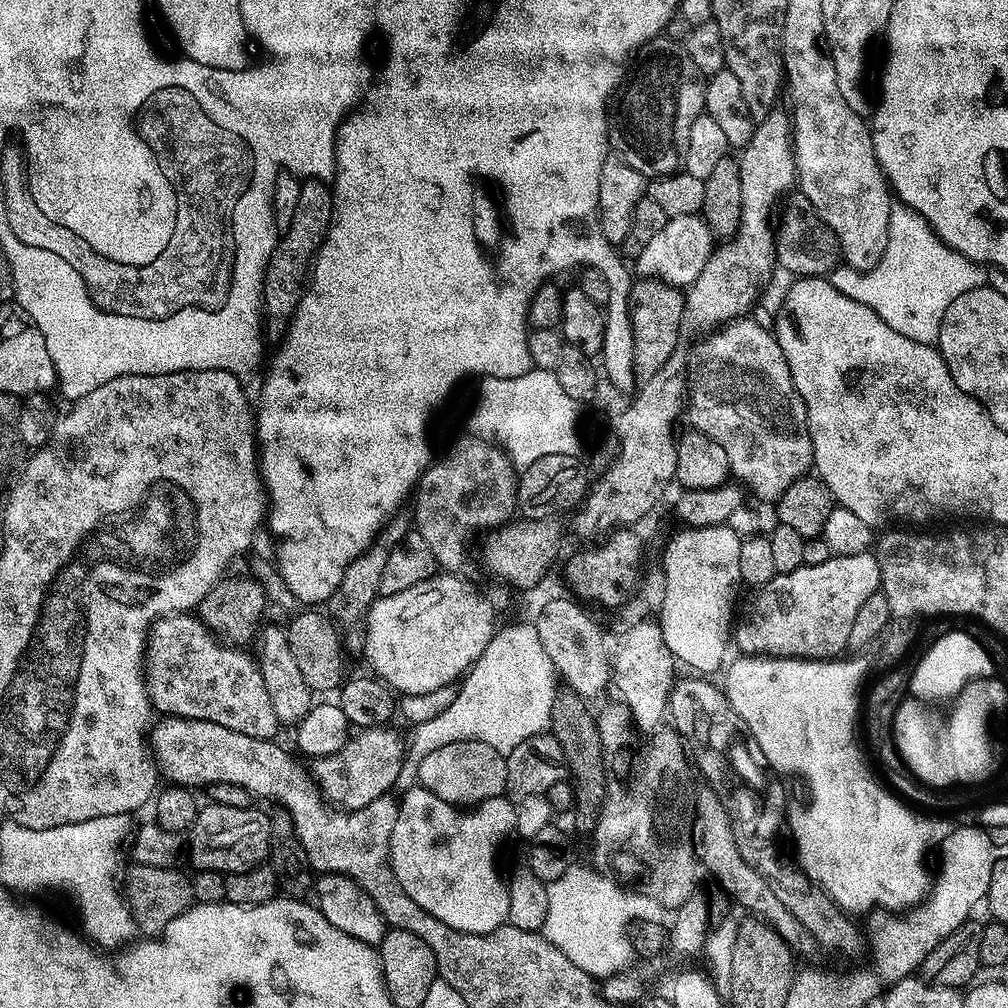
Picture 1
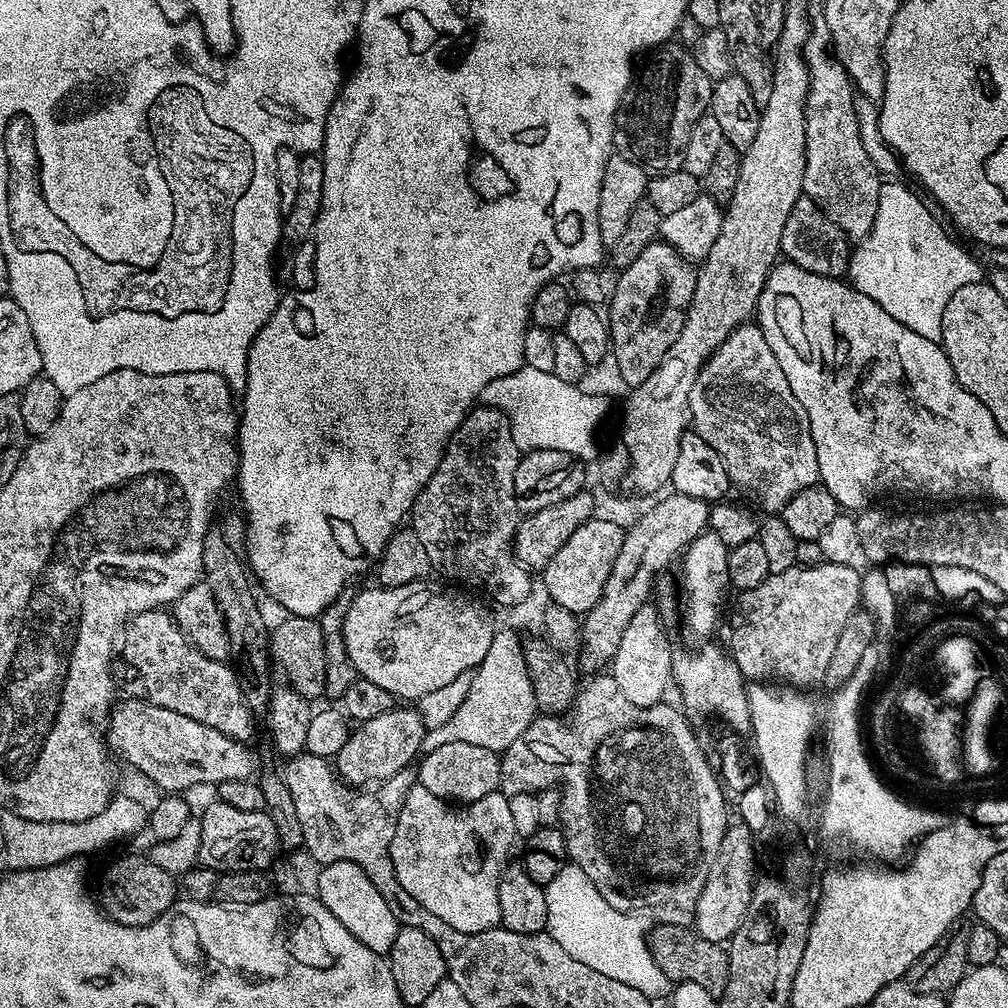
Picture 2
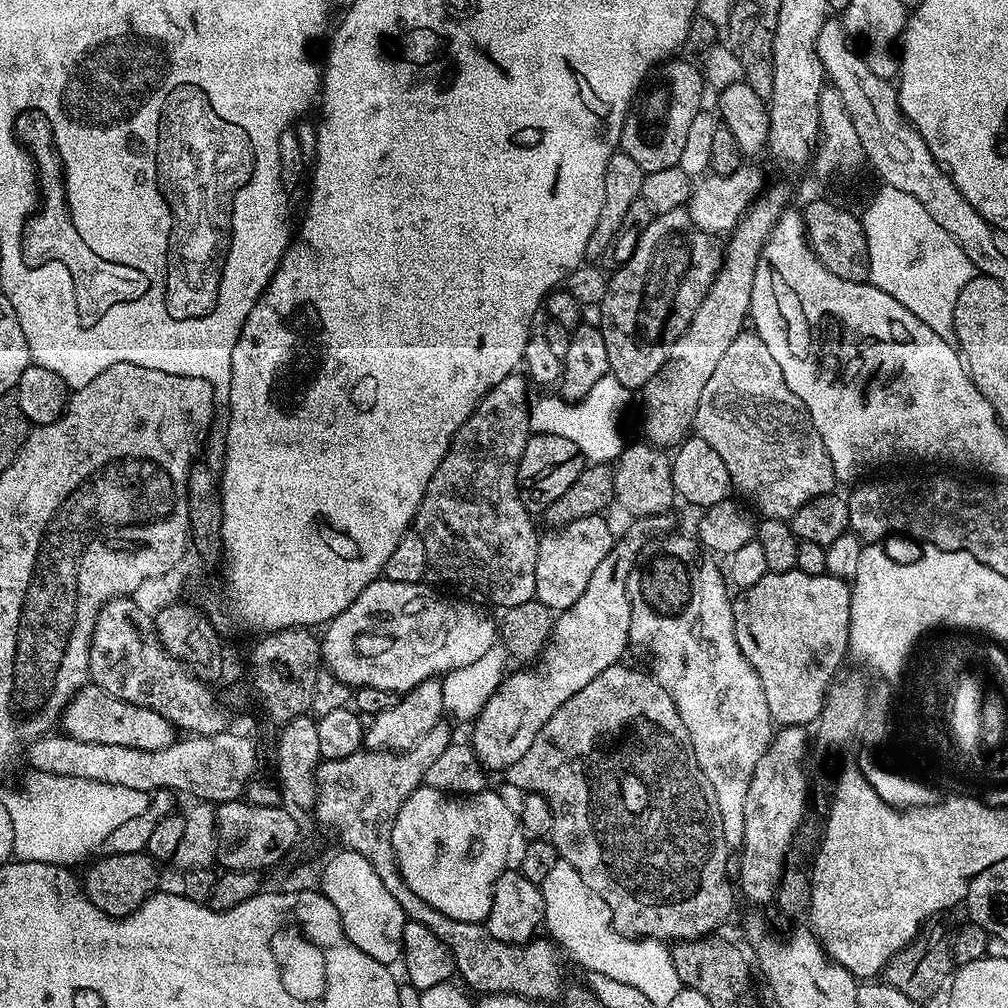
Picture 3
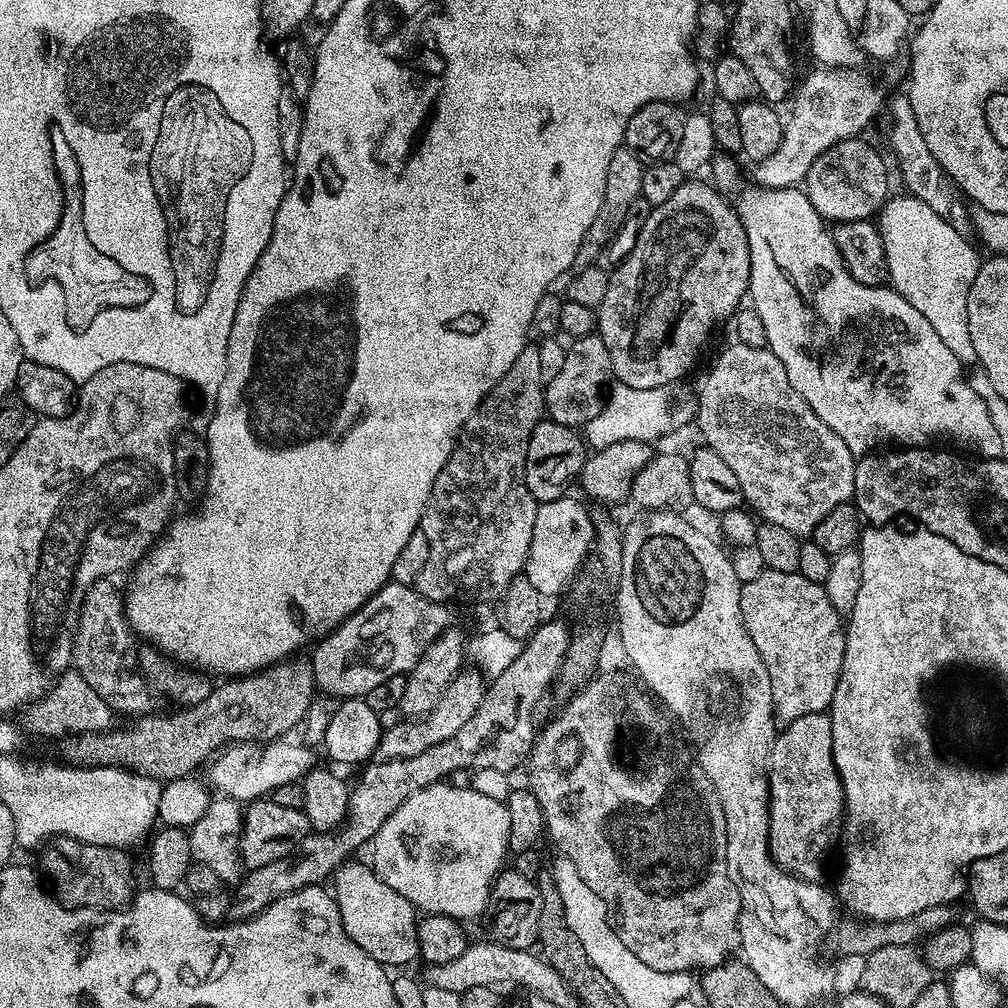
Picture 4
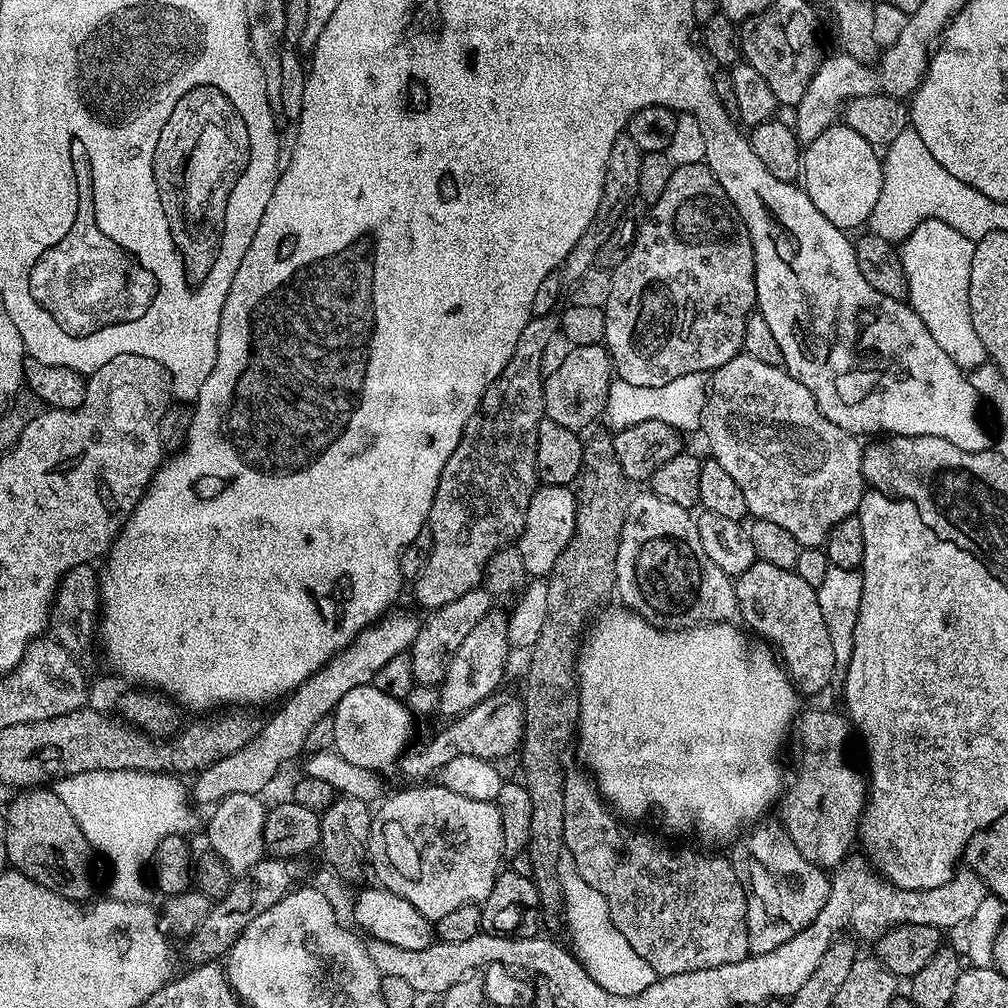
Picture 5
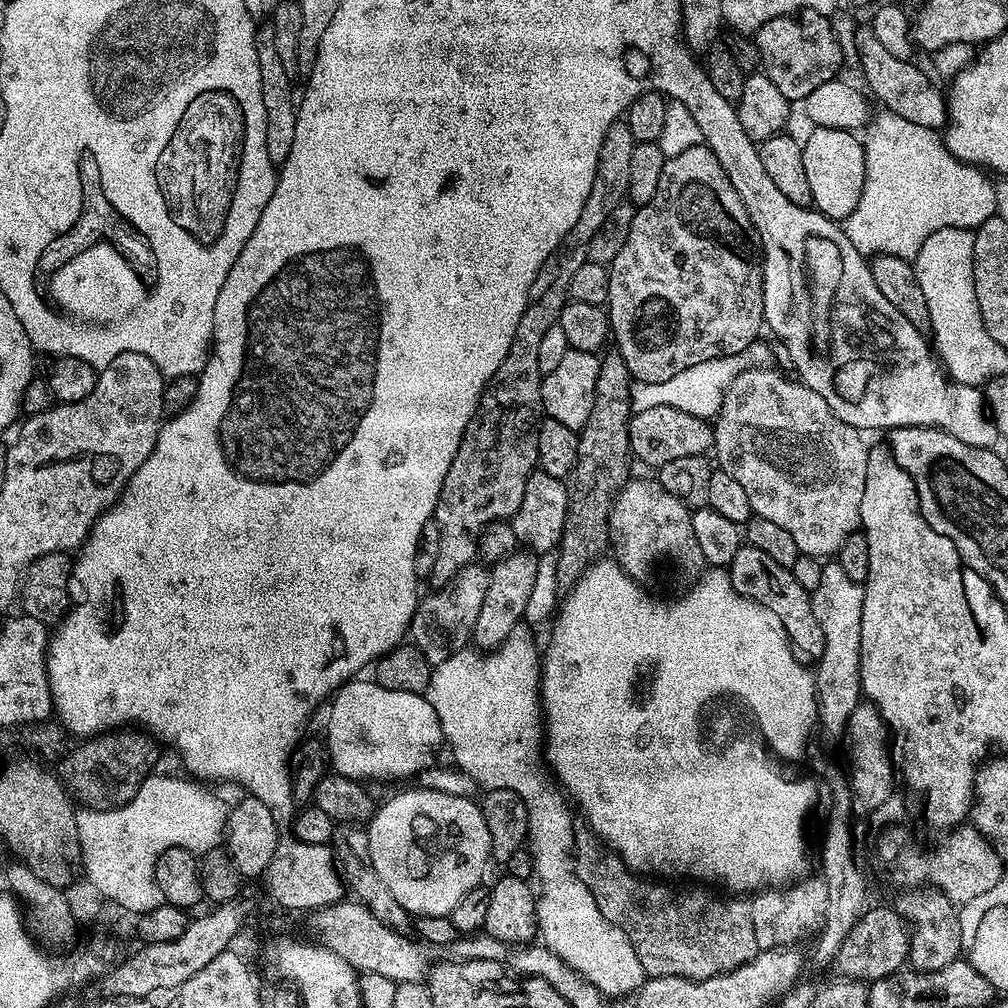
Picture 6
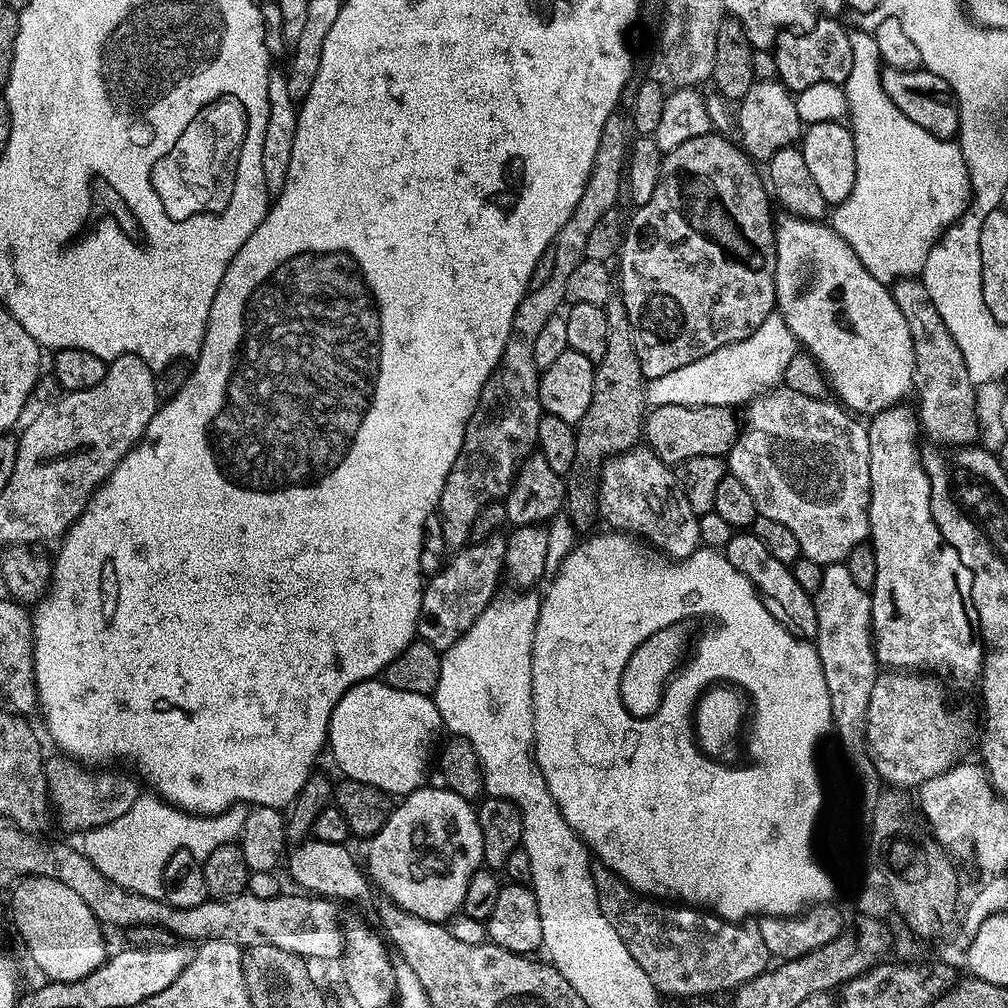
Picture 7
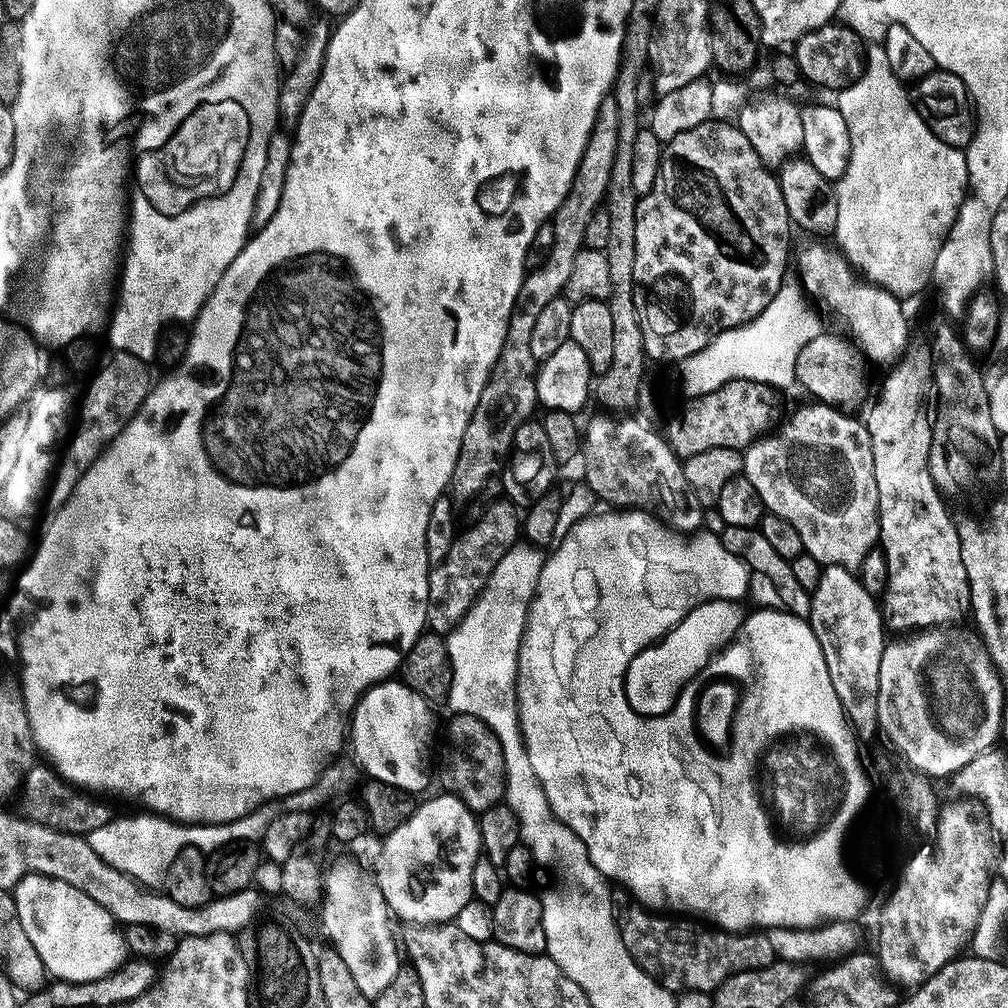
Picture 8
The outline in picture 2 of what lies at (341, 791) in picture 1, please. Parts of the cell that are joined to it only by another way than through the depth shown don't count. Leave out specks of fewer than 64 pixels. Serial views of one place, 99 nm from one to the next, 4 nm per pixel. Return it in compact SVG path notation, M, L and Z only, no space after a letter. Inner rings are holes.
M415 707L391 708L386 714L378 714L378 718L363 721L357 728L360 729L349 735L346 746L342 746L334 758L334 767L340 779L349 786L372 786L381 780L388 780L421 755L420 747L426 729Z

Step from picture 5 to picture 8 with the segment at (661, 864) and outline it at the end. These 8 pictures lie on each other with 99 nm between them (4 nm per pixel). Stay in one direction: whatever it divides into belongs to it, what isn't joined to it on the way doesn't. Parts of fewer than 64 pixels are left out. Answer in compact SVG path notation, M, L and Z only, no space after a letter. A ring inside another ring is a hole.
M632 906L636 908L624 908L619 909L616 925L618 926L618 930L620 931L620 937L622 938L622 942L626 946L626 950L630 950L630 958L634 958L634 962L643 972L646 973L650 978L654 978L660 983L663 988L668 989L669 992L676 994L681 990L687 990L689 992L707 992L709 994L716 991L717 986L722 982L726 982L726 978L730 978L734 974L738 974L739 972L745 972L746 970L762 970L763 968L769 968L771 964L776 963L777 956L774 954L774 949L772 949L770 938L767 934L760 930L749 930L747 932L726 932L721 930L716 926L705 926L700 922L693 922L688 918L668 918L672 920L655 920L653 913L651 911L645 910L640 906Z

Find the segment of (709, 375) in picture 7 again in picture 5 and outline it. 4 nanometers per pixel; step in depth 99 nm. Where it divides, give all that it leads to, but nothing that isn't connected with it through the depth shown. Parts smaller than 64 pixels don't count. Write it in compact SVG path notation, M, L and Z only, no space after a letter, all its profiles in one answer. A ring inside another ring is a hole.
M702 372L674 378L674 382L666 382L666 386L634 386L631 379L616 378L608 391L608 405L604 408L604 416L612 430L638 426L638 422L653 420L666 422L671 428L687 434L701 427L704 407L708 401L708 386L709 381Z

